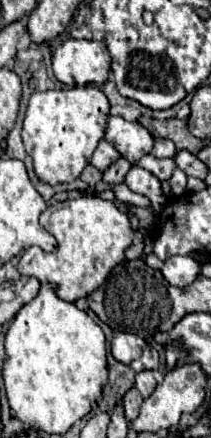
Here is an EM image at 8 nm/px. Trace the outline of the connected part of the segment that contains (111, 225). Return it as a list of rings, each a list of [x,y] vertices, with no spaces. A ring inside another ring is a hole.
[[[78,197],[50,205],[40,223],[58,241],[54,253],[46,253],[40,247],[30,247],[22,253],[18,271],[28,277],[36,277],[40,283],[54,283],[58,297],[64,301],[78,301],[94,293],[110,275],[110,271],[124,261],[126,249],[132,245],[134,231],[130,219],[112,201],[100,197]]]

